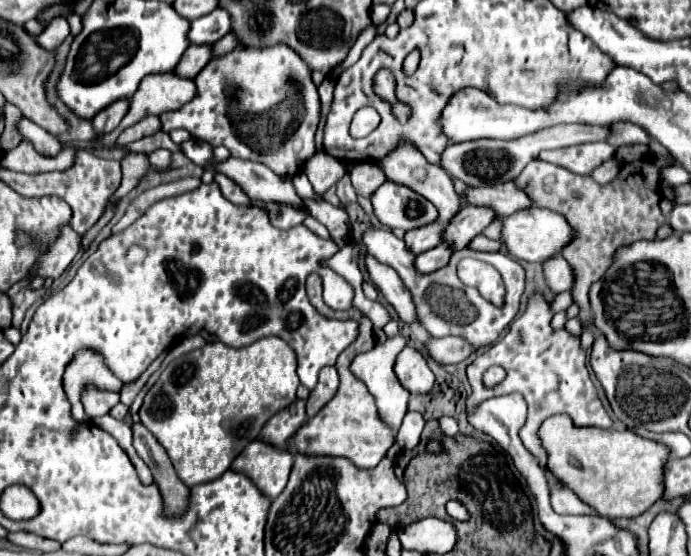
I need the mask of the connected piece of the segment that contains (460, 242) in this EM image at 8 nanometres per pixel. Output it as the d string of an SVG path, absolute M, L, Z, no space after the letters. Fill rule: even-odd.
M468 206L462 208L456 218L444 228L442 232L442 242L452 246L452 250L466 248L468 242L472 242L474 236L478 236L492 220L494 212L490 208L478 208L478 206Z

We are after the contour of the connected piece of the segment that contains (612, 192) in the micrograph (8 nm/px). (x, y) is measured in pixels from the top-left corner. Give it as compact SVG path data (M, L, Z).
M540 158L528 162L528 166L518 174L518 178L514 180L516 186L520 186L520 190L524 190L528 194L528 198L532 198L532 202L536 202L538 208L548 208L548 210L558 210L564 218L568 218L568 224L572 226L572 230L576 230L576 238L572 238L572 242L568 246L564 246L564 250L560 252L562 258L566 258L566 262L572 266L572 270L576 270L576 286L572 286L570 294L574 304L580 308L580 322L584 328L588 328L592 324L592 310L588 304L588 288L592 282L600 280L606 272L606 268L612 262L612 254L618 246L622 244L632 244L636 240L652 240L656 238L656 230L666 224L666 216L662 214L662 210L658 208L660 202L660 190L658 190L658 172L662 166L668 166L670 162L664 160L656 160L656 158L646 158L646 160L636 160L636 162L628 162L620 168L620 174L606 186L600 186L592 180L592 176L580 176L580 174L572 174L570 170L564 170L562 166L552 166L550 162L544 162Z

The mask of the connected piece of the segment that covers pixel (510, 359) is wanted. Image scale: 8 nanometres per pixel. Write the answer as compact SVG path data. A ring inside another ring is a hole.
M540 294L532 296L526 312L516 320L516 324L510 326L508 334L500 342L492 344L488 352L484 350L466 370L472 386L472 396L466 400L466 410L472 410L472 406L478 406L486 398L510 392L520 392L524 396L524 400L528 402L528 418L526 424L520 428L520 440L540 460L544 468L546 468L546 452L536 436L536 430L544 418L558 412L566 412L570 414L576 426L612 428L612 420L602 408L596 388L588 376L586 352L580 352L580 338L570 336L564 328L552 330L550 320L552 320L550 302ZM490 366L502 366L506 370L506 378L492 388L484 384L484 372Z

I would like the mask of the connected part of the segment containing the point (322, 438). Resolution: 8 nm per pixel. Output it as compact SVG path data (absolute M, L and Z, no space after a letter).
M316 274L308 276L306 292L308 292L310 304L322 316L332 318L332 320L356 320L358 338L336 360L336 370L340 374L340 388L338 388L336 396L324 408L320 408L320 412L314 418L310 418L306 424L300 426L300 430L288 440L288 452L290 454L308 454L308 456L324 454L324 456L332 456L332 458L348 458L354 466L374 468L386 456L388 448L394 444L394 432L384 422L380 422L376 404L374 404L374 396L368 392L368 388L358 378L352 378L352 374L348 370L348 366L352 364L352 358L374 348L376 342L374 342L374 334L372 334L372 322L354 308L332 310L330 306L326 306L322 300L322 282L320 282L320 276L316 276Z

